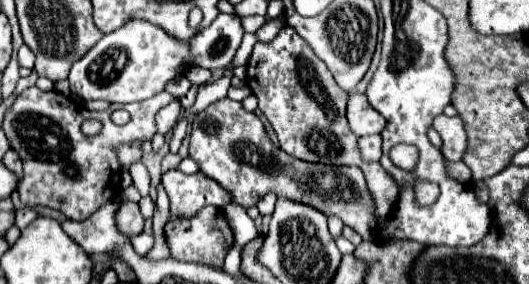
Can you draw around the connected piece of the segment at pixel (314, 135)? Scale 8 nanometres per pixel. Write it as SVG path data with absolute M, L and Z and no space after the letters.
M283 26L271 42L257 42L247 64L247 84L259 100L259 110L273 126L281 150L289 156L329 166L359 166L367 178L369 190L377 200L377 214L387 216L397 200L397 182L379 162L363 162L357 136L349 128L345 106L347 92L337 86L333 74L319 60L309 44L291 28Z

